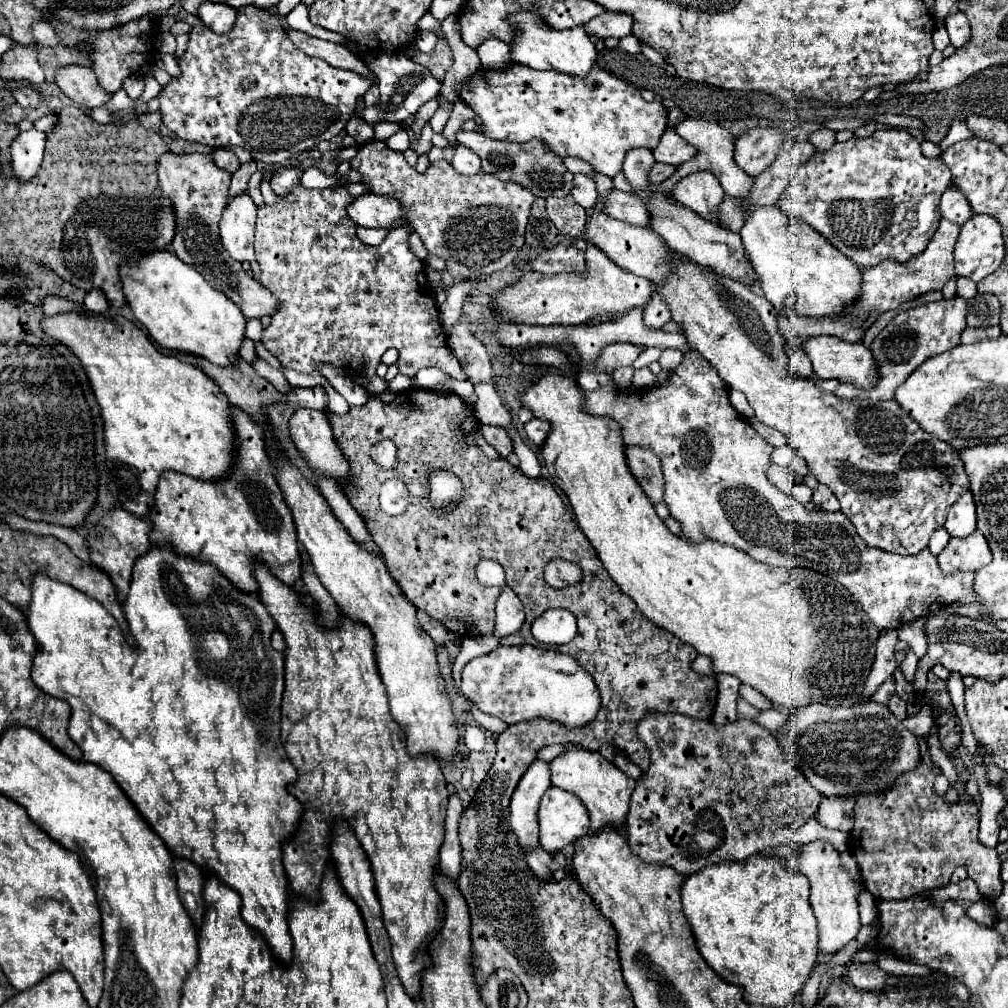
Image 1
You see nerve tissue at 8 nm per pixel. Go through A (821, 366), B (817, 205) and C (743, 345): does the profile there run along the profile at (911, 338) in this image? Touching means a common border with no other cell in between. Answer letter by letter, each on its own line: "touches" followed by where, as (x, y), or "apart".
A: touches (876, 377)
B: apart
C: touches (861, 399)

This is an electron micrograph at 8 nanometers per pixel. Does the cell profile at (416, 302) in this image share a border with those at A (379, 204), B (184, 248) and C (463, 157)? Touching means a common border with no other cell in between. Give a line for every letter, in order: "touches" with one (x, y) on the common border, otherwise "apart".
A: touches (348, 215)
B: touches (272, 294)
C: apart

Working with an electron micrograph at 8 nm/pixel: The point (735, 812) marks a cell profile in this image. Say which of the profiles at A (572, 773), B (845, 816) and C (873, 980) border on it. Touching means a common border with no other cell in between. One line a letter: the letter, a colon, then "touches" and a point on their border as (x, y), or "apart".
A: touches (629, 803)
B: touches (818, 806)
C: apart

